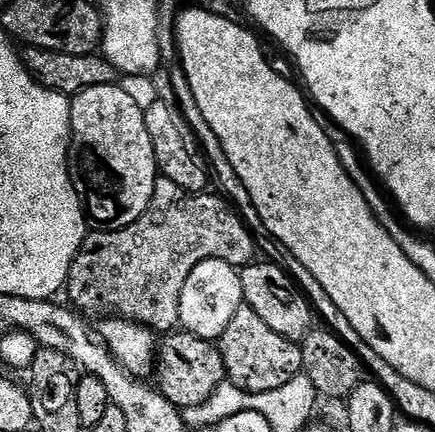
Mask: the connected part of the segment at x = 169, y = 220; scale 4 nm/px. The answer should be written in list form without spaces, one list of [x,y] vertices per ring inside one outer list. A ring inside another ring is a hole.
[[[160,177],[156,180],[154,197],[146,213],[142,213],[134,225],[126,225],[126,229],[117,231],[96,229],[93,235],[92,232],[85,234],[66,284],[66,295],[72,298],[71,306],[88,317],[98,315],[128,319],[147,327],[153,333],[175,332],[180,327],[182,289],[198,265],[219,261],[228,264],[229,268],[241,269],[257,258],[258,243],[252,240],[254,235],[248,224],[227,198],[212,194],[187,191],[174,185],[174,181]]]

